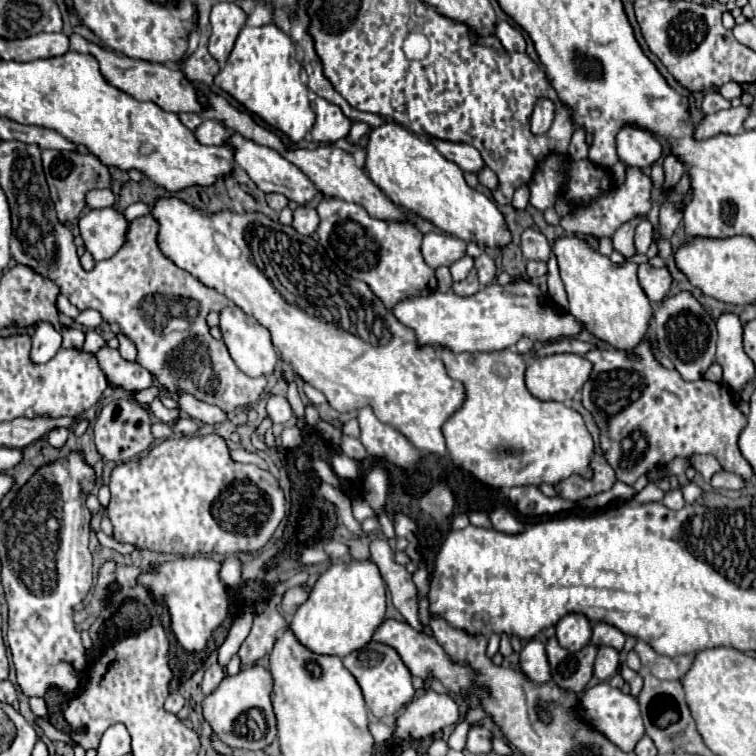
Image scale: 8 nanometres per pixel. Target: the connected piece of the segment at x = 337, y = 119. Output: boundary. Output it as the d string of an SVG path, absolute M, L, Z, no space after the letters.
M314 98L312 110L316 114L316 122L310 130L310 136L314 142L334 144L336 140L346 138L350 134L352 120L344 116L344 112L336 104L330 104L324 98Z

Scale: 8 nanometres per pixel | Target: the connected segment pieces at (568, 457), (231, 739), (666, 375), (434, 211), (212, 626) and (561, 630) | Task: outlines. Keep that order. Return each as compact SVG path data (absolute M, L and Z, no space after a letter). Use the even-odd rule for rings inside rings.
M446 348L438 352L448 376L460 380L464 374L466 402L442 426L446 448L454 464L494 488L558 484L572 474L592 476L590 458L594 440L586 430L582 416L568 410L562 402L542 402L524 388L526 364L514 350L490 354L452 354Z
M254 664L250 668L242 668L234 676L226 676L212 694L204 696L202 712L212 732L230 748L244 748L244 750L266 748L276 738L276 720L274 720L272 702L270 702L270 672L264 666ZM252 708L258 708L266 720L266 728L262 730L262 734L256 722L248 718L248 710Z
M644 340L636 348L636 352L640 354L640 362L632 362L624 352L612 348L596 348L586 354L586 360L592 362L592 374L582 388L582 404L592 412L600 428L600 446L608 464L614 468L616 478L632 486L650 468L666 466L676 456L690 458L692 454L712 454L718 458L724 470L736 472L750 482L754 474L752 466L738 450L738 434L746 426L746 416L732 402L728 386L710 382L706 378L694 382L682 380L676 370L666 370L660 366L656 356L652 354L652 344L648 340Z
M388 122L380 128L370 130L364 168L370 180L394 204L400 204L402 208L420 214L440 230L464 242L476 242L480 248L502 250L512 242L512 234L496 202L486 198L482 192L470 188L464 180L462 170L454 162L446 160L434 144L422 140L400 124Z
M178 558L174 562L162 562L138 578L156 600L166 602L172 618L172 632L186 652L204 650L212 632L222 624L228 612L230 598L224 582L218 578L218 570L220 562L212 558Z
M568 614L556 624L556 638L562 648L570 652L580 652L590 644L592 624L582 614Z

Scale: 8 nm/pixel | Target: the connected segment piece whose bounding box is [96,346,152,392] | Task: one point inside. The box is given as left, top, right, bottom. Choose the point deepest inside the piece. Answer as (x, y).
(130, 375)

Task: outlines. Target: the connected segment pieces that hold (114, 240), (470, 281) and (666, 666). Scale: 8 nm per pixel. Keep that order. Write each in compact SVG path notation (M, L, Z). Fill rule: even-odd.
M100 208L86 212L78 226L86 250L100 262L114 256L126 244L130 222L116 208Z
M474 270L470 272L470 276L466 280L452 284L452 292L458 294L458 296L464 296L464 298L474 296L478 292L478 288L480 288L480 284L478 284L478 278L476 278L476 272Z
M642 640L636 642L634 652L640 656L642 666L660 680L680 680L684 676L686 668L690 668L692 658L694 658L694 656L674 656L674 658L660 656Z

